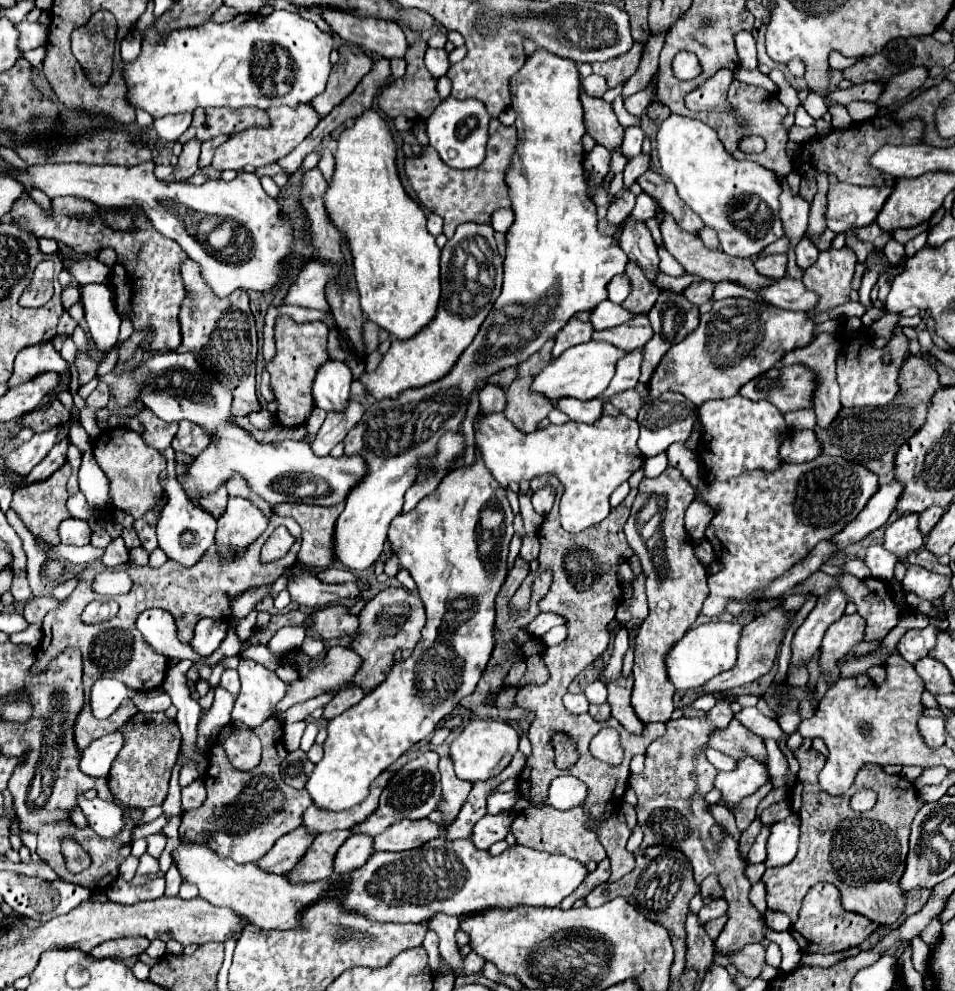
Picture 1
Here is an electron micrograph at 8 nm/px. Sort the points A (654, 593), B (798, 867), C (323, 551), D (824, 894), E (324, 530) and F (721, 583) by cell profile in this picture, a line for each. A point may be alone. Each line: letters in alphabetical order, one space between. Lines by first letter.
A
B
C E
D
F

